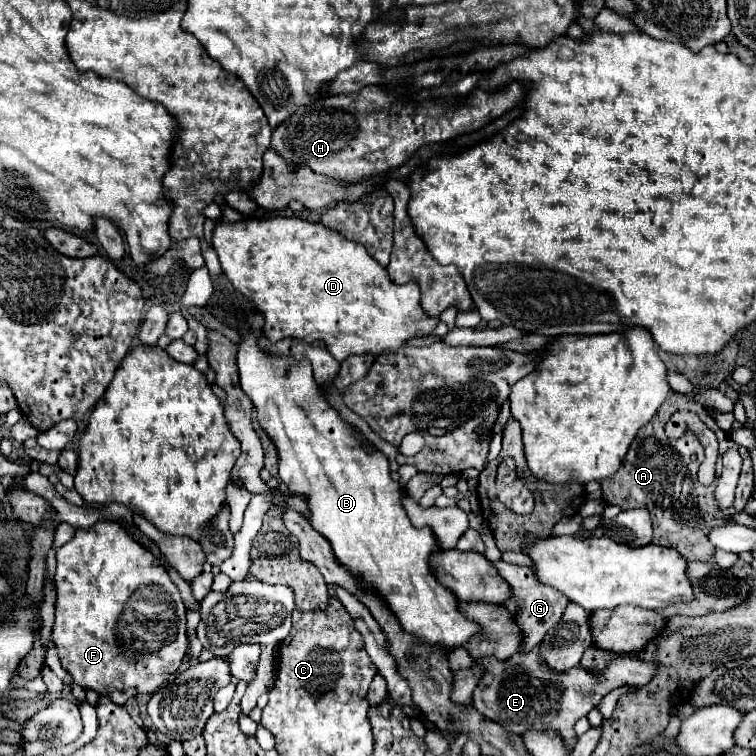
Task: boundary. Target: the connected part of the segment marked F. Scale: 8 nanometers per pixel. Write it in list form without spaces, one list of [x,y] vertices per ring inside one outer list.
[[[99,521],[89,529],[77,529],[73,539],[57,551],[57,605],[53,643],[57,655],[73,681],[83,689],[93,689],[109,697],[113,703],[123,705],[139,693],[155,693],[165,687],[171,675],[181,667],[187,637],[185,637],[185,603],[179,589],[169,579],[167,569],[159,559],[141,547],[121,525]]]

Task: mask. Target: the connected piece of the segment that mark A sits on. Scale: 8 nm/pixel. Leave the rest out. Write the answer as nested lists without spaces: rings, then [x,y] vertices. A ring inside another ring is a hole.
[[[673,393],[673,397],[669,397],[669,401],[665,401],[665,405],[653,417],[653,421],[649,421],[649,425],[645,425],[637,433],[635,441],[631,443],[631,447],[625,455],[625,461],[621,463],[621,469],[613,477],[607,477],[605,481],[599,481],[599,483],[601,483],[605,503],[619,505],[621,509],[631,509],[631,497],[633,497],[633,501],[637,501],[639,507],[645,507],[651,513],[653,529],[655,529],[653,543],[675,549],[687,561],[713,561],[715,549],[709,543],[707,533],[715,525],[727,525],[729,523],[727,519],[733,513],[743,511],[745,503],[753,495],[753,467],[751,467],[749,451],[745,447],[739,447],[737,443],[733,443],[729,439],[729,433],[721,431],[699,403],[685,399],[681,393]],[[679,409],[695,413],[705,425],[709,425],[709,429],[719,439],[719,457],[727,449],[737,449],[739,455],[743,457],[743,469],[741,469],[741,477],[737,483],[735,501],[729,509],[719,509],[719,505],[715,501],[715,483],[709,487],[703,487],[697,481],[697,469],[703,463],[703,453],[673,453],[673,451],[669,453],[669,443],[667,443],[663,425]]]

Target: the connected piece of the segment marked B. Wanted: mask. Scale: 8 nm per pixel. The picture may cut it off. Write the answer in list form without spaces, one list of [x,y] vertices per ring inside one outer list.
[[[253,313],[249,319],[249,333],[241,339],[237,347],[237,367],[241,377],[241,389],[249,395],[257,409],[257,419],[261,427],[269,433],[279,451],[279,477],[289,493],[307,497],[311,519],[309,523],[317,529],[337,553],[337,559],[343,567],[359,577],[363,585],[377,589],[381,597],[385,597],[391,611],[397,615],[401,627],[405,631],[415,633],[419,641],[427,641],[433,645],[441,645],[443,649],[451,649],[457,645],[465,645],[475,633],[477,625],[467,621],[459,609],[457,599],[449,589],[445,589],[433,577],[427,559],[435,553],[437,541],[435,535],[425,529],[415,529],[401,505],[401,487],[389,477],[389,461],[381,451],[365,453],[359,445],[357,437],[359,429],[349,425],[339,417],[339,413],[329,407],[325,401],[321,387],[313,379],[313,369],[309,361],[295,361],[291,357],[275,357],[261,353],[257,341],[261,339],[261,315]]]

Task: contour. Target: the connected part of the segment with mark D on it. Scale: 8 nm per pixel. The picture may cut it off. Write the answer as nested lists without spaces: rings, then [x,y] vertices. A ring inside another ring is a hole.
[[[267,217],[267,219],[241,219],[235,223],[217,221],[211,243],[219,255],[221,269],[231,285],[251,301],[253,309],[263,313],[263,337],[277,343],[285,337],[301,341],[323,341],[337,361],[349,355],[373,353],[381,355],[387,349],[401,349],[405,339],[433,333],[437,317],[425,315],[419,305],[419,285],[395,285],[387,269],[381,267],[363,245],[347,241],[337,231],[325,229],[321,223],[309,223],[299,217]]]

